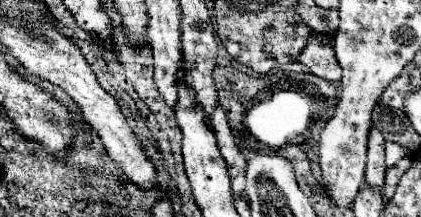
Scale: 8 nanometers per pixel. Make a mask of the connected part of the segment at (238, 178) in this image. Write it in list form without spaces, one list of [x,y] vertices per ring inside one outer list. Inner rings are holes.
[[[222,107],[214,111],[212,125],[214,125],[222,159],[228,165],[228,175],[232,179],[232,193],[236,197],[244,197],[246,195],[246,159],[244,159],[242,149],[236,145],[236,139],[232,135],[232,129],[226,121],[226,113]]]

